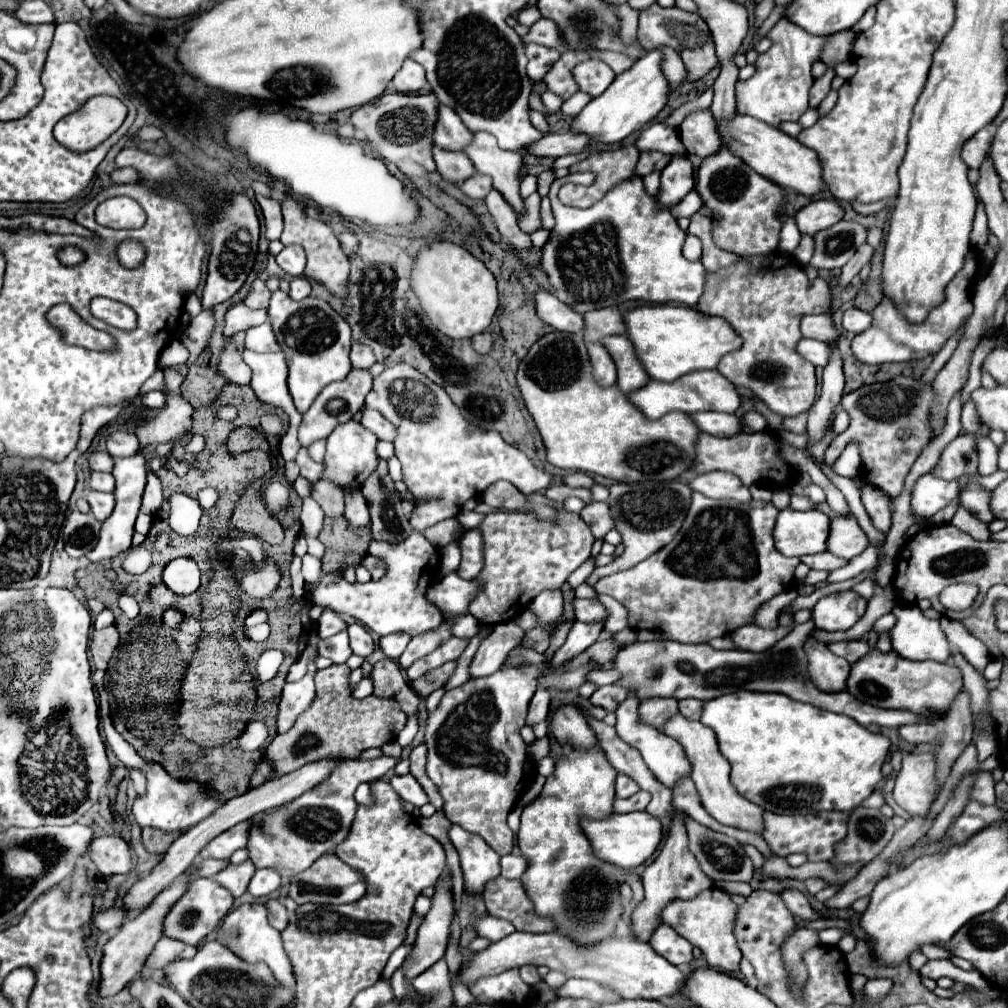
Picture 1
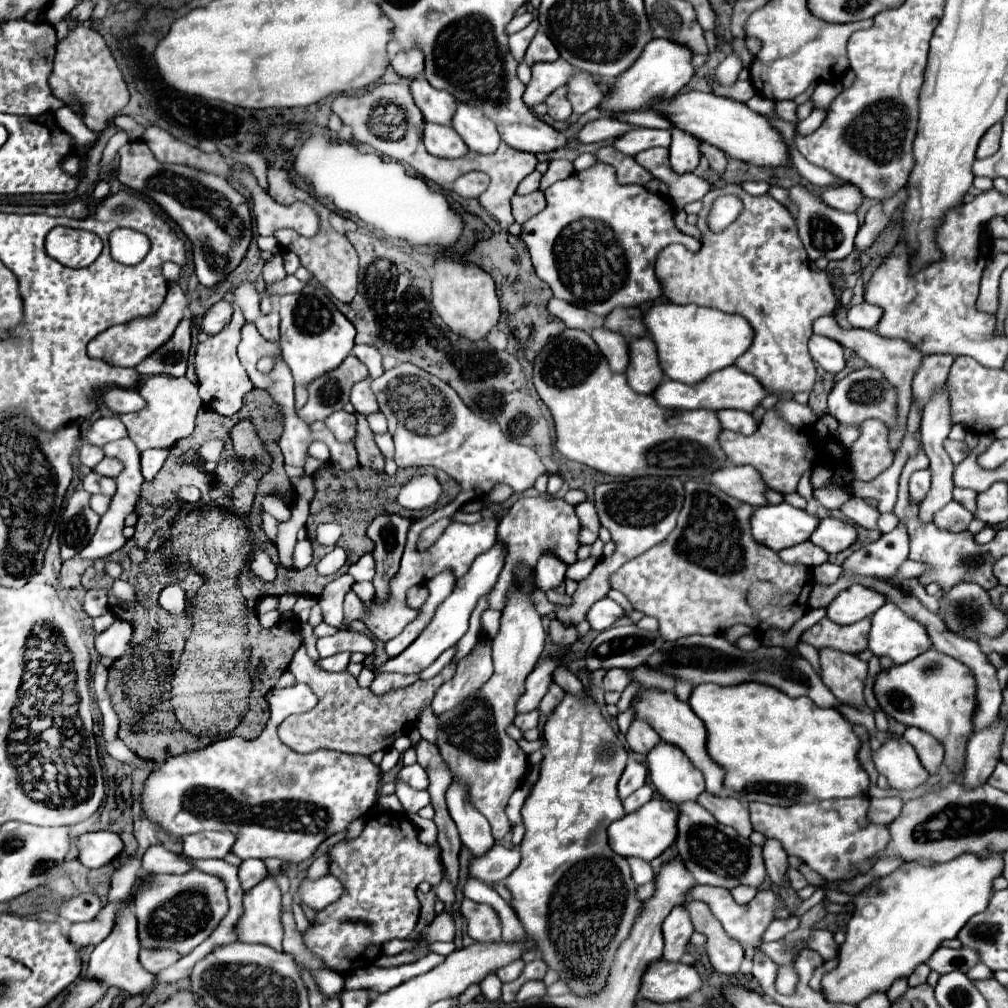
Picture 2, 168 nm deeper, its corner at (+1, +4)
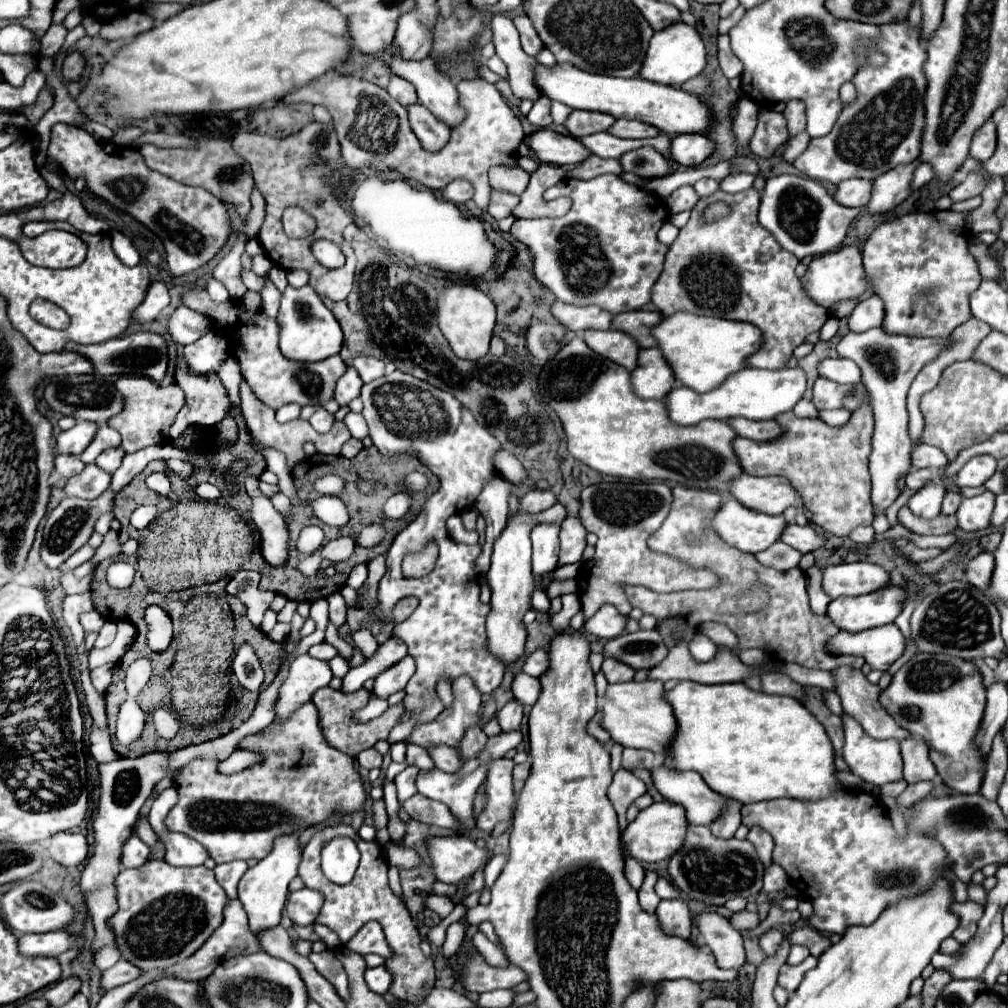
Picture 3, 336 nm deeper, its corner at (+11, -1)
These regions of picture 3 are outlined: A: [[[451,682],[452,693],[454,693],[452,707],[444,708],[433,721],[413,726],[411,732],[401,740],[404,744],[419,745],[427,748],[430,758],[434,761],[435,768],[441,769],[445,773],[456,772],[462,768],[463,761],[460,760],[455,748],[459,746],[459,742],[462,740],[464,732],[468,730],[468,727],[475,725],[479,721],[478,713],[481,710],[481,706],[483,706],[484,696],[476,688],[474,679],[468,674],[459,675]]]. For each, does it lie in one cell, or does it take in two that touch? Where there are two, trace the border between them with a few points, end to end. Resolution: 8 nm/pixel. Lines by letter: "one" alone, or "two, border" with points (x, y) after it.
A: two, border (426, 747), (445, 744), (454, 748)

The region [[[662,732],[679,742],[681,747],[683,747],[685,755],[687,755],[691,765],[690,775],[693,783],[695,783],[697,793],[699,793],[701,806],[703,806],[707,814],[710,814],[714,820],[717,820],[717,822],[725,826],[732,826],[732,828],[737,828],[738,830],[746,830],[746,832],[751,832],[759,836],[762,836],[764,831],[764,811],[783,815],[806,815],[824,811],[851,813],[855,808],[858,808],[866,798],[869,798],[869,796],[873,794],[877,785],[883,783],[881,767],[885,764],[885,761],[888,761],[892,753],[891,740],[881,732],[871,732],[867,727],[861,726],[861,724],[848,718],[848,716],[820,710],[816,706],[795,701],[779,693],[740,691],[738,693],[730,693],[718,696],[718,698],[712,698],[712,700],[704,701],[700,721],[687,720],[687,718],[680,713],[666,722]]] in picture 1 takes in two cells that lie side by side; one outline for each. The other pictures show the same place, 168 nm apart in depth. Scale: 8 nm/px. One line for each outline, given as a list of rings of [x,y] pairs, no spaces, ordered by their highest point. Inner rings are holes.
[[[740,691],[706,700],[700,721],[715,732],[721,755],[730,764],[730,781],[735,790],[747,801],[775,814],[851,813],[883,783],[881,767],[892,753],[891,740],[881,732],[871,732],[848,716],[820,710],[779,693]]]
[[[681,713],[670,718],[662,732],[679,742],[683,747],[691,765],[690,775],[693,783],[695,783],[697,793],[699,793],[701,806],[707,814],[710,814],[714,820],[725,826],[732,826],[732,828],[746,830],[746,832],[762,836],[764,808],[754,802],[747,801],[747,798],[741,796],[731,785],[730,764],[721,755],[715,732],[708,726],[704,726],[701,721],[687,720]]]

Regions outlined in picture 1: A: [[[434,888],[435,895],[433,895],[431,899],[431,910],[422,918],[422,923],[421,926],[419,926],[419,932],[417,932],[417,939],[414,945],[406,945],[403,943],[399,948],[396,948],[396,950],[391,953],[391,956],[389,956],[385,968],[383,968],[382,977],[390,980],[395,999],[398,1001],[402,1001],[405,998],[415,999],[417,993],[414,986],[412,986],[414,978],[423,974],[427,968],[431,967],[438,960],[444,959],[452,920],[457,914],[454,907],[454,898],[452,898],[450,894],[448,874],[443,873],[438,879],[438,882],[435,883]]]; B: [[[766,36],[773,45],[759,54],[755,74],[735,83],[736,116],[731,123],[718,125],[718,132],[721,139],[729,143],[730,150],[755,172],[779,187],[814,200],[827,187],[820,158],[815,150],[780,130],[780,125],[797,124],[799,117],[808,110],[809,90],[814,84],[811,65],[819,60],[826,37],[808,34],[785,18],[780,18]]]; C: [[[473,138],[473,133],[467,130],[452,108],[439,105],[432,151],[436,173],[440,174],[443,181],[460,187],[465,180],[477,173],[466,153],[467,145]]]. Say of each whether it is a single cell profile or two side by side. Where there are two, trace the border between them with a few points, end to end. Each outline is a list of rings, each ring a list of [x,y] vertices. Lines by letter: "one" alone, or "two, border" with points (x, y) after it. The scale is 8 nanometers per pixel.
A: two, border (414, 945), (404, 961), (393, 972), (390, 979)
B: two, border (736, 113), (750, 115), (773, 127), (779, 127)
C: two, border (434, 147), (463, 151), (465, 153)

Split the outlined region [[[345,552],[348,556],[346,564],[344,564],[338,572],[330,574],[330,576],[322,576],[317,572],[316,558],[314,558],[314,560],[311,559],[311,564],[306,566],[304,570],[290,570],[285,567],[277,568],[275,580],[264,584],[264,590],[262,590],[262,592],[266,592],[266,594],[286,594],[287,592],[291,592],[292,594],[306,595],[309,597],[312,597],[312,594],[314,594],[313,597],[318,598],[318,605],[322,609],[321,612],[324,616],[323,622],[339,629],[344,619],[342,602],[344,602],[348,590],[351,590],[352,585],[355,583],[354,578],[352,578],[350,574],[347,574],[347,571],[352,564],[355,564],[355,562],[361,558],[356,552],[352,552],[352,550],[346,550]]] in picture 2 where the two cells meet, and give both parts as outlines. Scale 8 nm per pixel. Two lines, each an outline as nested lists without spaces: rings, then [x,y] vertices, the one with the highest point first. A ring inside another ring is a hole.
[[[346,550],[347,562],[334,574],[321,575],[316,569],[316,558],[311,559],[311,564],[306,566],[304,570],[290,570],[285,567],[277,568],[277,576],[273,582],[267,582],[264,584],[264,590],[266,594],[286,594],[291,592],[301,596],[311,596],[314,594],[314,598],[320,597],[324,591],[324,587],[330,583],[331,580],[335,580],[339,576],[347,573],[350,566],[355,564],[361,557],[352,552],[352,550]]]
[[[344,573],[344,575],[339,576],[335,580],[331,580],[324,587],[324,591],[317,599],[324,616],[323,622],[326,622],[329,626],[340,628],[344,619],[342,602],[344,602],[348,590],[351,590],[354,583],[354,578],[350,574]]]

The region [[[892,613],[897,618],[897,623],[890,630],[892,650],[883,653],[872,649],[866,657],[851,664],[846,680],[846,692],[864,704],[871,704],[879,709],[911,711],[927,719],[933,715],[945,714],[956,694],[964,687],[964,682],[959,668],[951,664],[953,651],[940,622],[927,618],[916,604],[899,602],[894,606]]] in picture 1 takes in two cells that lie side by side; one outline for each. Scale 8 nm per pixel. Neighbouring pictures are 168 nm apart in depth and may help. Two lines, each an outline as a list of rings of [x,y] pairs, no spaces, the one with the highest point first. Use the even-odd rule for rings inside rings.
[[[899,602],[894,606],[892,613],[897,618],[897,623],[890,630],[894,653],[913,661],[935,660],[940,663],[951,663],[953,651],[938,620],[927,618],[916,604]]]
[[[870,650],[866,657],[851,664],[846,680],[846,692],[864,704],[879,709],[911,711],[927,719],[945,714],[962,687],[963,677],[957,666],[935,660],[913,661],[894,653],[894,650],[886,653]]]

